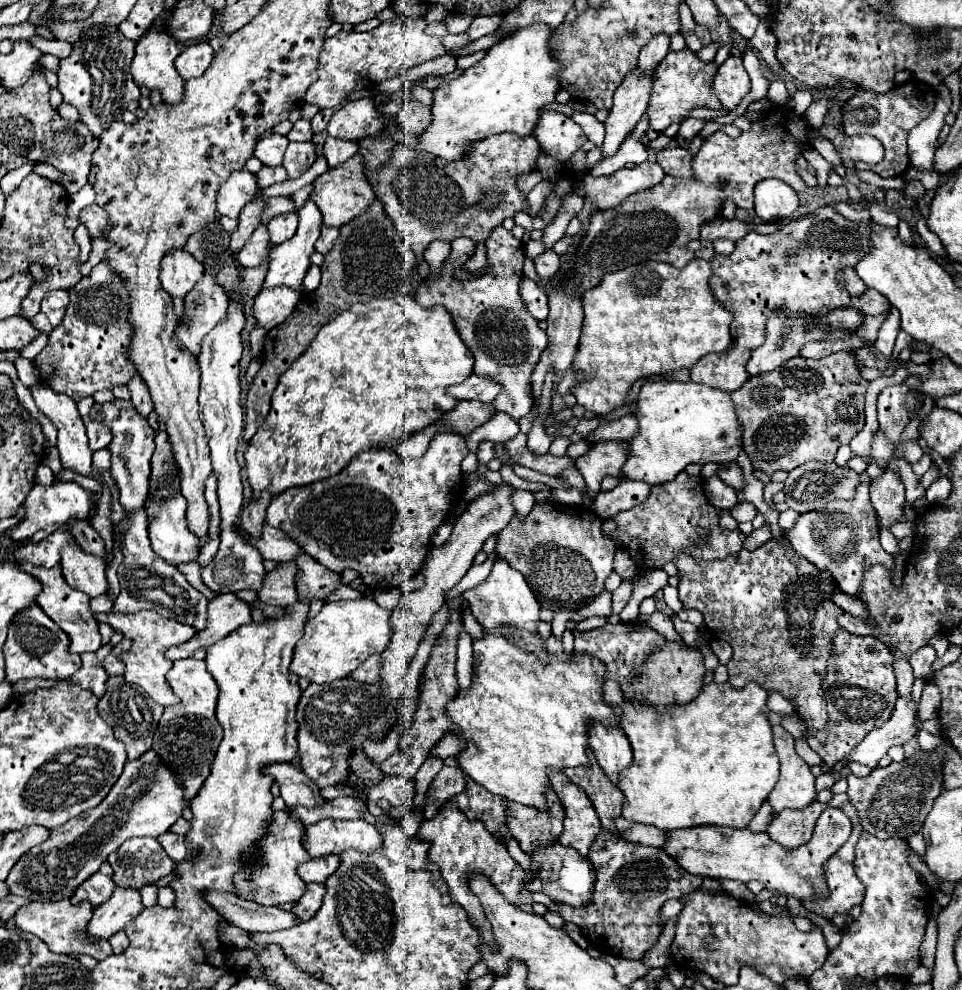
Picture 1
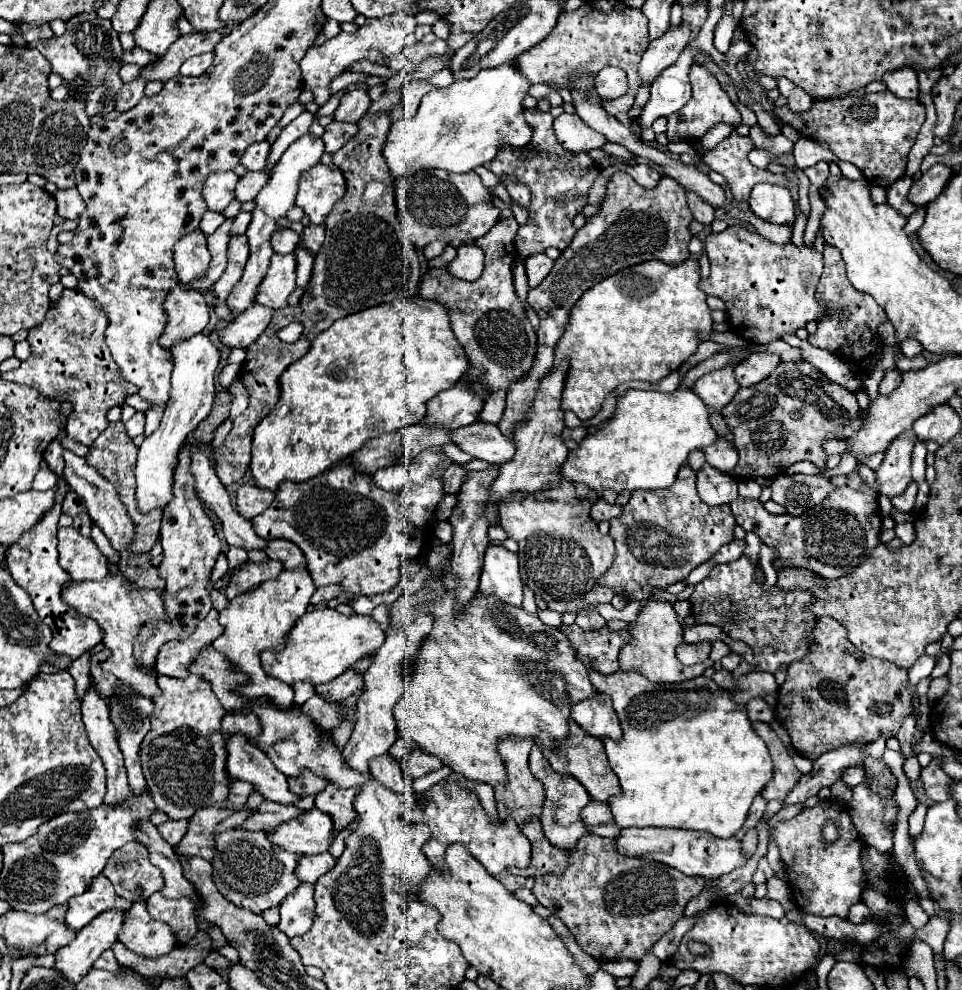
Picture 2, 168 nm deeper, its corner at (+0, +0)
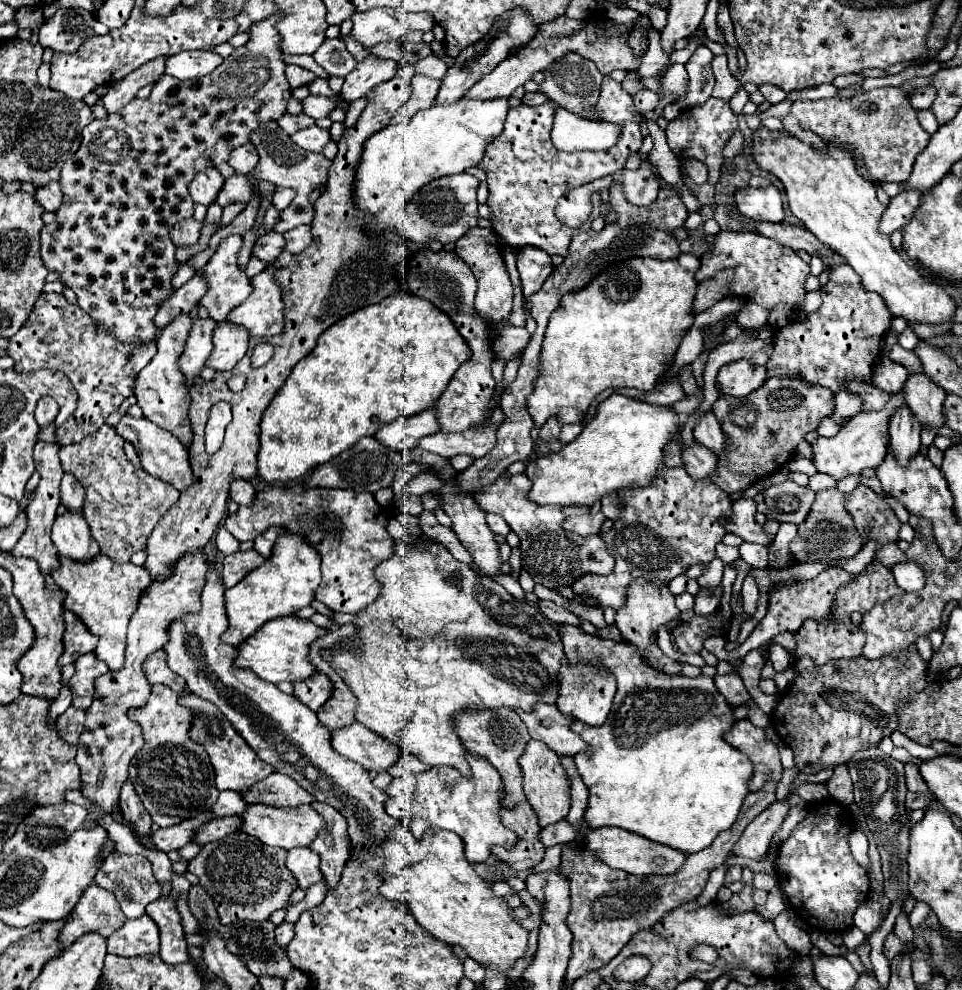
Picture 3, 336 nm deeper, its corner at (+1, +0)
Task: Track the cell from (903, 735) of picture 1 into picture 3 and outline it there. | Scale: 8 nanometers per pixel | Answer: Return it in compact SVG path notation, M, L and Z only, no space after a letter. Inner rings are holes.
M786 801L772 803L764 813L760 813L742 833L738 843L732 847L732 853L740 857L750 857L760 861L766 855L766 849L772 841L772 835L782 825L782 819L788 813Z

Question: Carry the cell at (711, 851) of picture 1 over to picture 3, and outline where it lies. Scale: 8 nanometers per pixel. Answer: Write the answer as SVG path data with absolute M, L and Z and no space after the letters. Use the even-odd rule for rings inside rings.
M618 827L590 829L590 835L586 835L586 851L594 853L600 861L610 865L612 869L622 869L632 875L670 875L678 871L678 867L686 861L684 853Z

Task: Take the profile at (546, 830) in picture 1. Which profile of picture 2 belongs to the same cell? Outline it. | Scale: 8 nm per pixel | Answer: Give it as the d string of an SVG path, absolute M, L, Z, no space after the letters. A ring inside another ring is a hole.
M505 737L499 743L499 753L505 759L507 765L507 787L503 793L503 799L499 803L499 819L505 823L509 817L513 821L517 821L519 827L523 827L523 823L527 821L527 817L539 817L543 811L543 803L545 803L545 789L541 785L541 781L531 773L529 769L529 751L531 751L531 739L517 739L517 737Z

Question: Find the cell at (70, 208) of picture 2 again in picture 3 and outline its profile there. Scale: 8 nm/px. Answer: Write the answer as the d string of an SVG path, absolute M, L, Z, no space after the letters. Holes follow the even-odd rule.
M58 181L54 183L46 183L46 187L38 187L34 193L34 199L38 199L38 203L44 207L44 211L56 211L62 203L62 191Z

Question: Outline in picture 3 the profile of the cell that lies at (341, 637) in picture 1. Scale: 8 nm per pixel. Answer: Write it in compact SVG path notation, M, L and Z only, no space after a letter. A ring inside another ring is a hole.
M278 617L266 621L254 635L250 635L242 645L238 645L238 655L234 659L234 667L252 669L260 679L268 683L280 681L302 681L316 673L312 663L308 661L308 647L320 635L326 635L324 627L316 627L314 623L298 617Z

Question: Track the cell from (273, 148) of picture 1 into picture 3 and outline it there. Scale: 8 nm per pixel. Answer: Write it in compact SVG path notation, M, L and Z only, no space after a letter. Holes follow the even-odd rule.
M246 143L238 149L234 149L230 153L230 159L228 159L228 165L234 169L234 173L238 175L246 175L250 173L258 163L258 153L254 151L254 145L252 143Z

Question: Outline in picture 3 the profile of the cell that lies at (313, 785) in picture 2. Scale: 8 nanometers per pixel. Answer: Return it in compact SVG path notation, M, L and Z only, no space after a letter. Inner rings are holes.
M278 771L254 783L250 791L242 791L242 799L246 803L266 803L266 805L276 805L276 807L298 807L298 805L314 801L310 793L298 787L298 783L294 783L294 779Z

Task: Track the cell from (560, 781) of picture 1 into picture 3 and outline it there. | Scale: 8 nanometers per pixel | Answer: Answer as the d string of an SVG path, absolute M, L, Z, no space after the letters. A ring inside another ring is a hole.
M532 739L526 745L524 753L520 755L518 763L522 769L522 777L524 777L524 793L526 793L528 803L538 815L538 825L546 827L550 823L562 821L570 809L570 785L568 785L566 771L560 765L558 755L554 755L554 751L550 751L550 747L546 747L544 743L538 743Z

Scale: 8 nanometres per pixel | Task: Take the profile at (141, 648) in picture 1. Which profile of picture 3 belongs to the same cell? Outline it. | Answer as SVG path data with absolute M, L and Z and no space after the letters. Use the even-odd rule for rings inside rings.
M102 553L90 559L90 563L74 563L72 559L62 559L62 555L58 555L58 561L60 565L52 573L52 579L66 591L64 609L80 617L86 629L98 637L94 655L106 661L110 669L120 669L120 663L124 661L128 621L136 611L142 593L152 583L148 571L144 567L136 567L134 563L116 563Z

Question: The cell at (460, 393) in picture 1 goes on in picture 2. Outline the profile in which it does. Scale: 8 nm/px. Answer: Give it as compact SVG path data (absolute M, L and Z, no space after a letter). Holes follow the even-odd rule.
M459 381L455 387L441 391L427 403L427 417L423 423L457 429L475 423L483 405L485 401L471 387Z

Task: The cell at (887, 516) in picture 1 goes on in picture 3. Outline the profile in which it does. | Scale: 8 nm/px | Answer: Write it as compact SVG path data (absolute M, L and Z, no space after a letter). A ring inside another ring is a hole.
M902 403L902 407L898 407L890 417L890 449L894 449L894 457L900 465L906 465L908 459L920 451L920 429L922 425L914 415L910 415L906 403Z

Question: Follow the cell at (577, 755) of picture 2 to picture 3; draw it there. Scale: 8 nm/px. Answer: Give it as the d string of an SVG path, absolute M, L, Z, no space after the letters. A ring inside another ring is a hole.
M536 703L534 711L524 713L518 711L520 719L526 723L530 737L544 741L552 751L556 751L560 757L562 755L576 755L588 745L570 731L572 719L562 715L556 705L552 703Z

